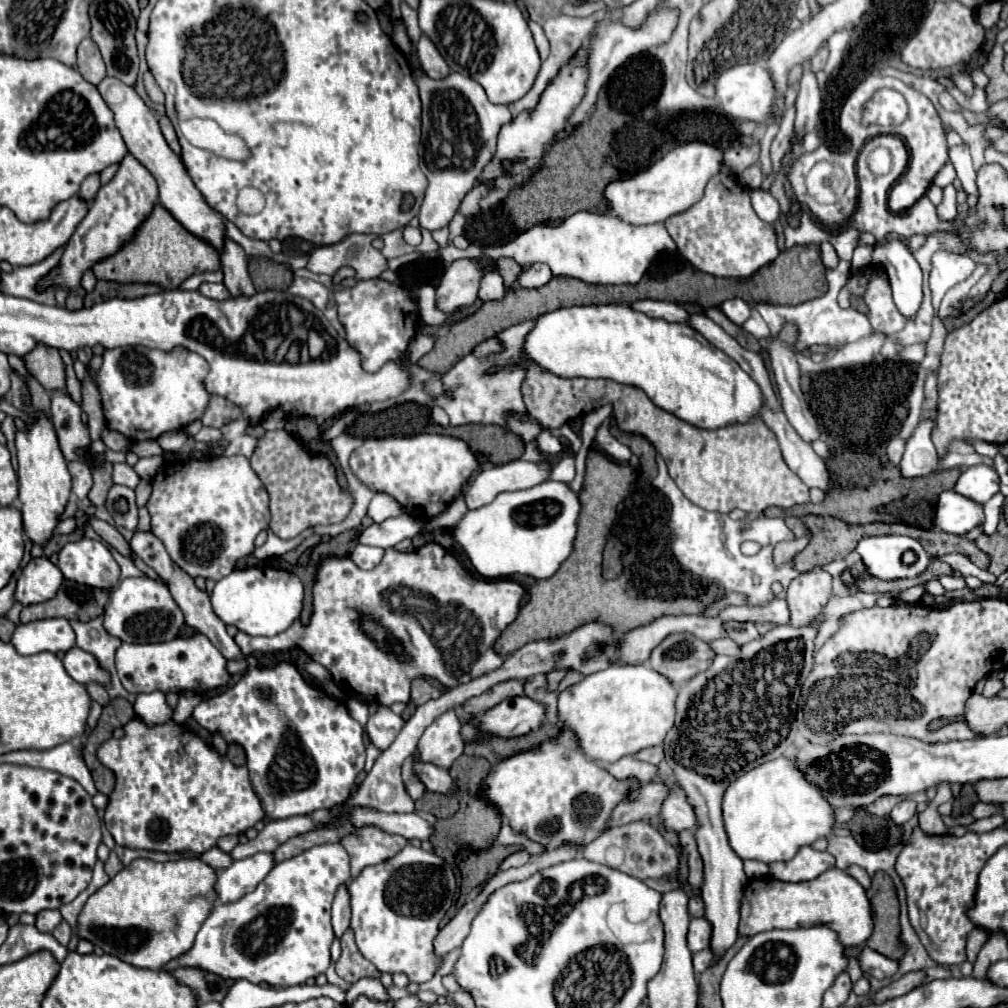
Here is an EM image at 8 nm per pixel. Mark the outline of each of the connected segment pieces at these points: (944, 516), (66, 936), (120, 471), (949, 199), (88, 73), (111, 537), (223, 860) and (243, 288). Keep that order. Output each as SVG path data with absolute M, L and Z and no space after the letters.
M944 491L936 503L934 525L946 533L964 535L970 529L984 523L982 505L958 495L956 491Z
M62 921L62 923L52 931L52 935L54 935L54 939L56 939L58 943L62 943L62 945L66 947L68 941L70 941L70 937L72 937L72 929L70 929L70 925L68 925L66 921Z
M116 463L114 465L114 483L120 483L120 485L126 485L126 487L136 487L140 481L140 477L136 475L136 471L126 465L126 463Z
M954 185L944 187L944 199L936 207L936 211L938 211L940 219L954 219L956 217L956 189L954 189Z
M86 37L78 45L76 69L92 85L98 85L106 77L106 67L104 67L104 61L102 61L102 55L98 51L98 45L90 37Z
M90 519L90 527L108 543L108 545L112 545L118 553L122 553L124 557L128 557L128 559L132 559L132 549L130 549L130 543L118 533L118 529L116 527L112 527L112 525L108 525L106 521L98 521L98 519Z
M212 847L210 851L206 851L206 853L202 853L200 857L198 857L200 861L204 861L206 865L210 865L210 867L214 867L214 869L222 869L222 867L228 867L230 863L232 863L232 859L230 859L230 855L226 855L226 853L222 853L218 847Z
M230 237L224 239L224 247L220 251L220 263L224 273L224 285L228 287L232 297L256 293L252 279L248 275L248 257L244 249Z

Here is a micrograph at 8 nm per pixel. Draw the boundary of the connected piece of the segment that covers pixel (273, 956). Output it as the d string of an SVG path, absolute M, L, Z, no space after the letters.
M342 843L316 845L292 859L286 859L272 867L262 883L252 893L246 893L234 903L216 903L210 911L210 917L202 923L192 949L182 953L178 959L172 959L162 967L162 971L176 971L178 967L194 967L210 971L224 979L248 979L252 983L268 983L276 987L288 987L306 983L308 979L318 977L330 965L330 945L334 941L330 925L330 905L340 885L352 879L350 873L350 855Z

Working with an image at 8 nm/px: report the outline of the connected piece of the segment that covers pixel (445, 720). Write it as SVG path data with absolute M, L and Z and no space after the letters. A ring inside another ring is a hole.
M452 709L434 719L418 741L420 759L444 769L448 769L452 761L462 755L462 751L464 743L460 739L460 719Z

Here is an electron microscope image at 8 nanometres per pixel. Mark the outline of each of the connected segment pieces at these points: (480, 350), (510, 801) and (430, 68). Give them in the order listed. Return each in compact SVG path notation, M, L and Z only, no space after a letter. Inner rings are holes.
M490 337L490 339L482 341L480 345L476 345L472 353L478 355L480 359L486 359L486 357L490 357L490 355L494 355L494 353L500 353L500 351L504 351L502 341L500 341L498 337Z
M560 733L556 741L546 741L540 747L518 753L510 759L504 759L502 763L492 767L492 773L488 775L484 783L482 795L494 803L500 813L508 819L514 831L526 833L530 839L542 843L546 849L560 847L562 843L578 843L584 847L592 839L596 839L604 827L606 821L614 809L614 805L626 795L630 781L616 781L602 765L598 765L594 759L588 759L580 749L578 741L572 733Z
M422 35L418 39L416 53L418 53L420 67L426 71L426 75L430 75L432 79L442 79L448 75L448 65L444 61L444 57L440 53L436 55L436 47L426 35Z

